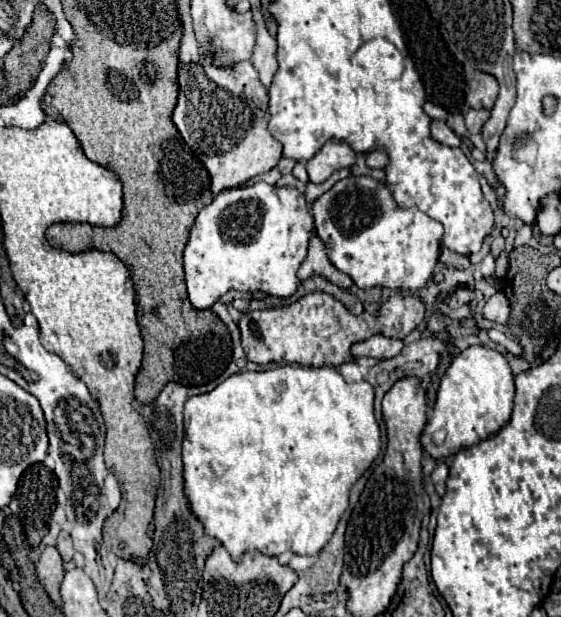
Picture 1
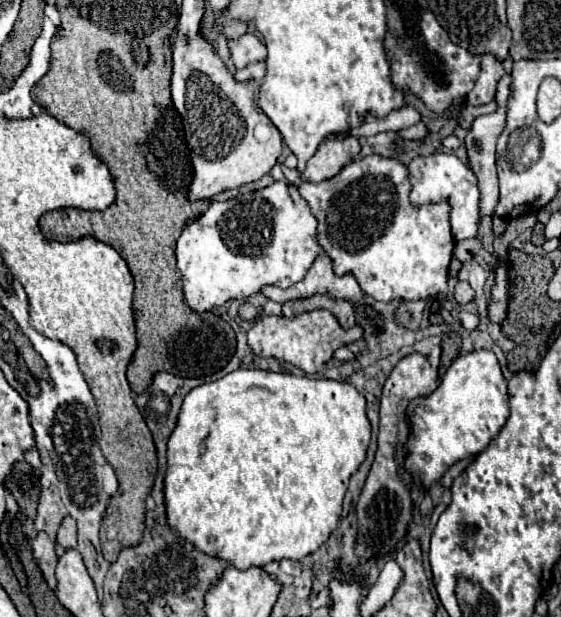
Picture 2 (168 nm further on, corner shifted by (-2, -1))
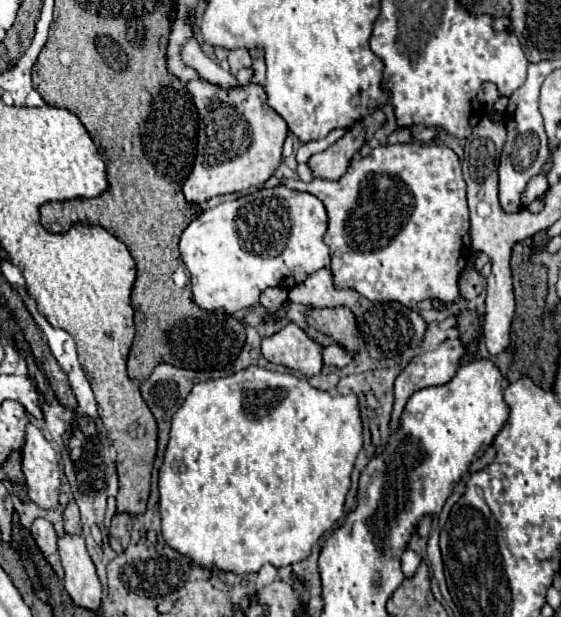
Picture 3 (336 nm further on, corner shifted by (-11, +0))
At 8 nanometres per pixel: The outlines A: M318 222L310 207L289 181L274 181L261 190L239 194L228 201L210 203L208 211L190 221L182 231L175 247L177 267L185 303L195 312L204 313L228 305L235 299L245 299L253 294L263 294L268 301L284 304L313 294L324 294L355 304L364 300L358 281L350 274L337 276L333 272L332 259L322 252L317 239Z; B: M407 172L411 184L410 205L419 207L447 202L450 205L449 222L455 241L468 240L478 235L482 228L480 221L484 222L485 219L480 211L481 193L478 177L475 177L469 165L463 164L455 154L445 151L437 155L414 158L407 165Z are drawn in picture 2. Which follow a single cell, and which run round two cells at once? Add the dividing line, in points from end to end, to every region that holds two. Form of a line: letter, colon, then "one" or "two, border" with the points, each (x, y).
A: two, border (322, 252), (311, 263), (307, 272), (289, 287), (265, 285), (259, 292)
B: one

